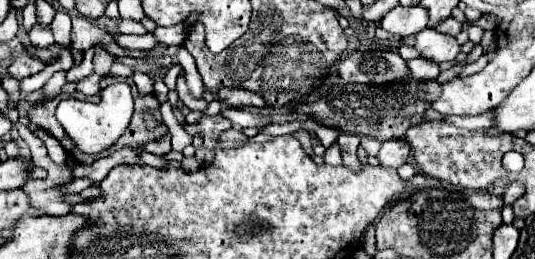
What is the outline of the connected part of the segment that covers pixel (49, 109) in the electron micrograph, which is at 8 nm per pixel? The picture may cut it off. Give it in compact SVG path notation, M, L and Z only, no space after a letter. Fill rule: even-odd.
M81 91L61 93L60 95L57 95L55 99L47 99L47 101L39 103L37 107L33 107L33 109L29 111L29 121L35 123L35 125L39 125L39 127L41 127L43 131L47 131L49 135L53 135L53 137L63 145L63 149L73 157L73 161L79 161L79 163L83 163L83 165L91 165L91 163L95 161L95 157L91 157L91 155L83 155L83 153L81 153L81 151L69 141L69 137L67 137L65 131L61 129L59 121L55 119L55 107L57 107L57 103L63 99L72 97L91 103L97 103L97 101L101 99L99 93L97 93L97 95L83 95Z

